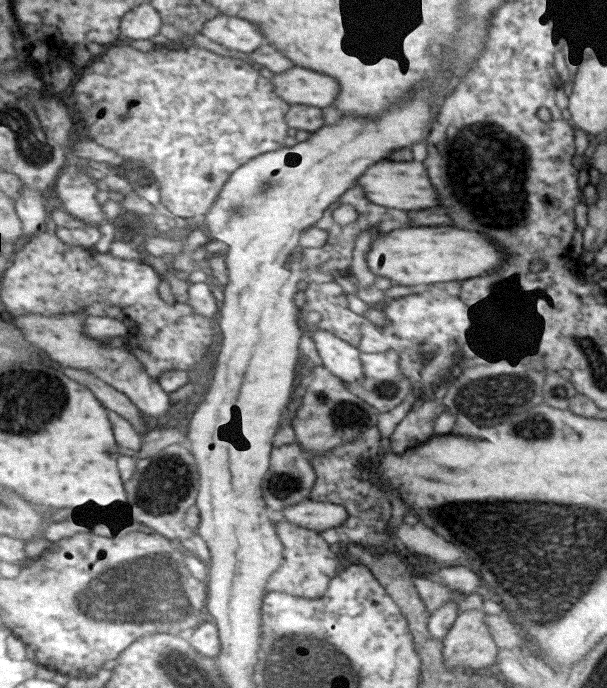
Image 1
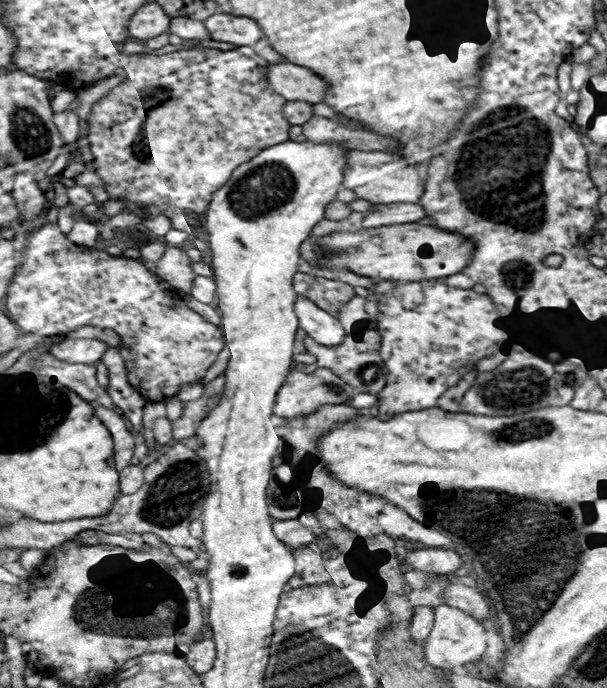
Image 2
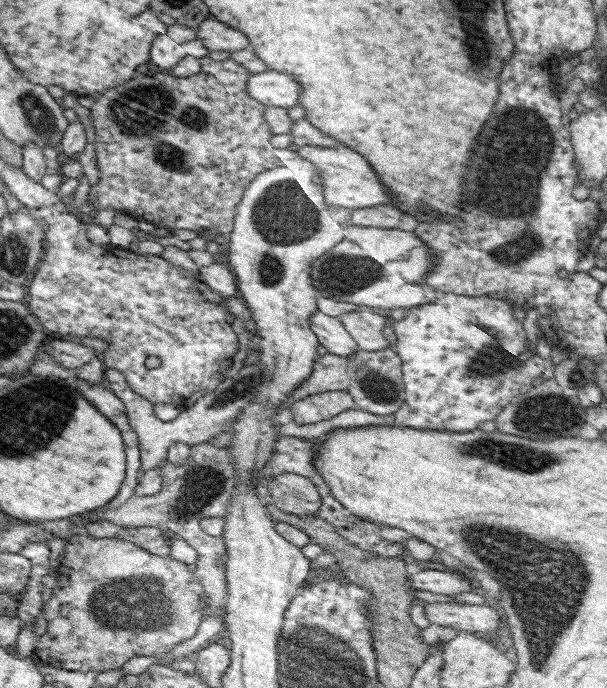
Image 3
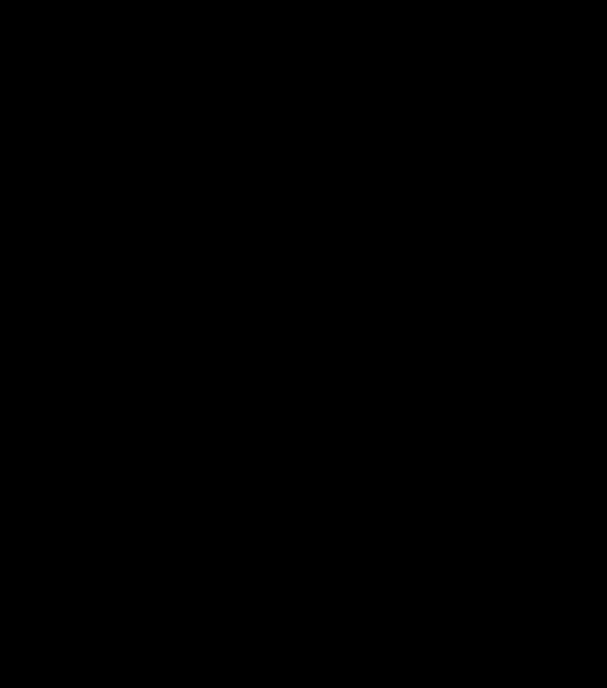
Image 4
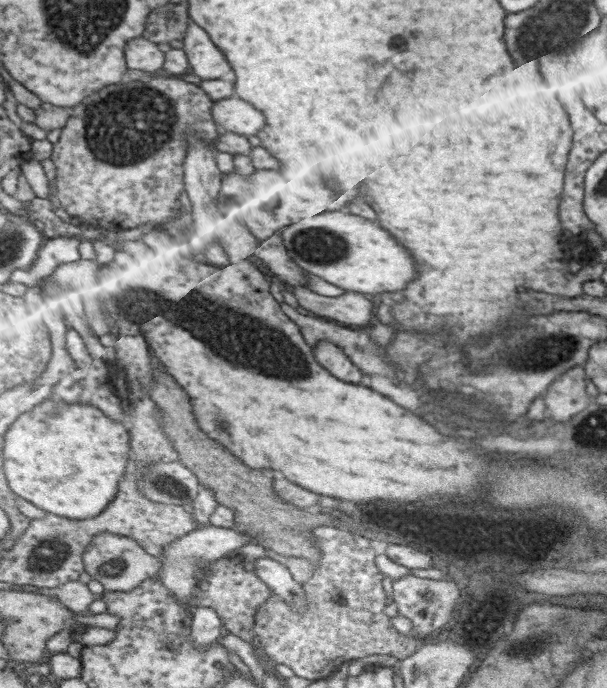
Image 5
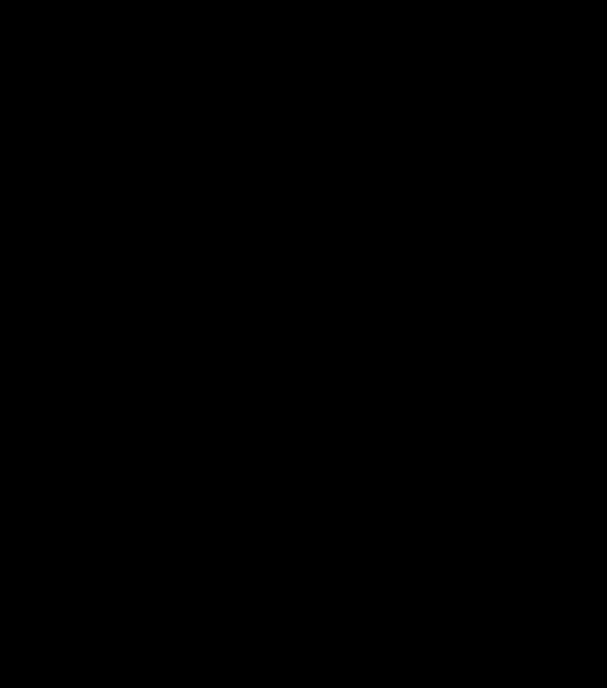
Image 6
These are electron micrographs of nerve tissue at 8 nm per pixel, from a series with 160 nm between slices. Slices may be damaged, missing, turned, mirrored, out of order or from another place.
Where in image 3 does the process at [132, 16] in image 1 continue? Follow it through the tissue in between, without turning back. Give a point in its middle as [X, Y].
[169, 51]

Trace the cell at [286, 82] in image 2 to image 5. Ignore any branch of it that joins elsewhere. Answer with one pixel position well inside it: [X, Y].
[233, 115]

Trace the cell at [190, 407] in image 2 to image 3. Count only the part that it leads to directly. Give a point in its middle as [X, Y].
[215, 415]

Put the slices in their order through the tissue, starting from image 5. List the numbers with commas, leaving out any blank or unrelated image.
5, 3, 2, 1

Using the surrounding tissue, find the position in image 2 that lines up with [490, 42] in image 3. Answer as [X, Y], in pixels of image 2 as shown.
[496, 38]

